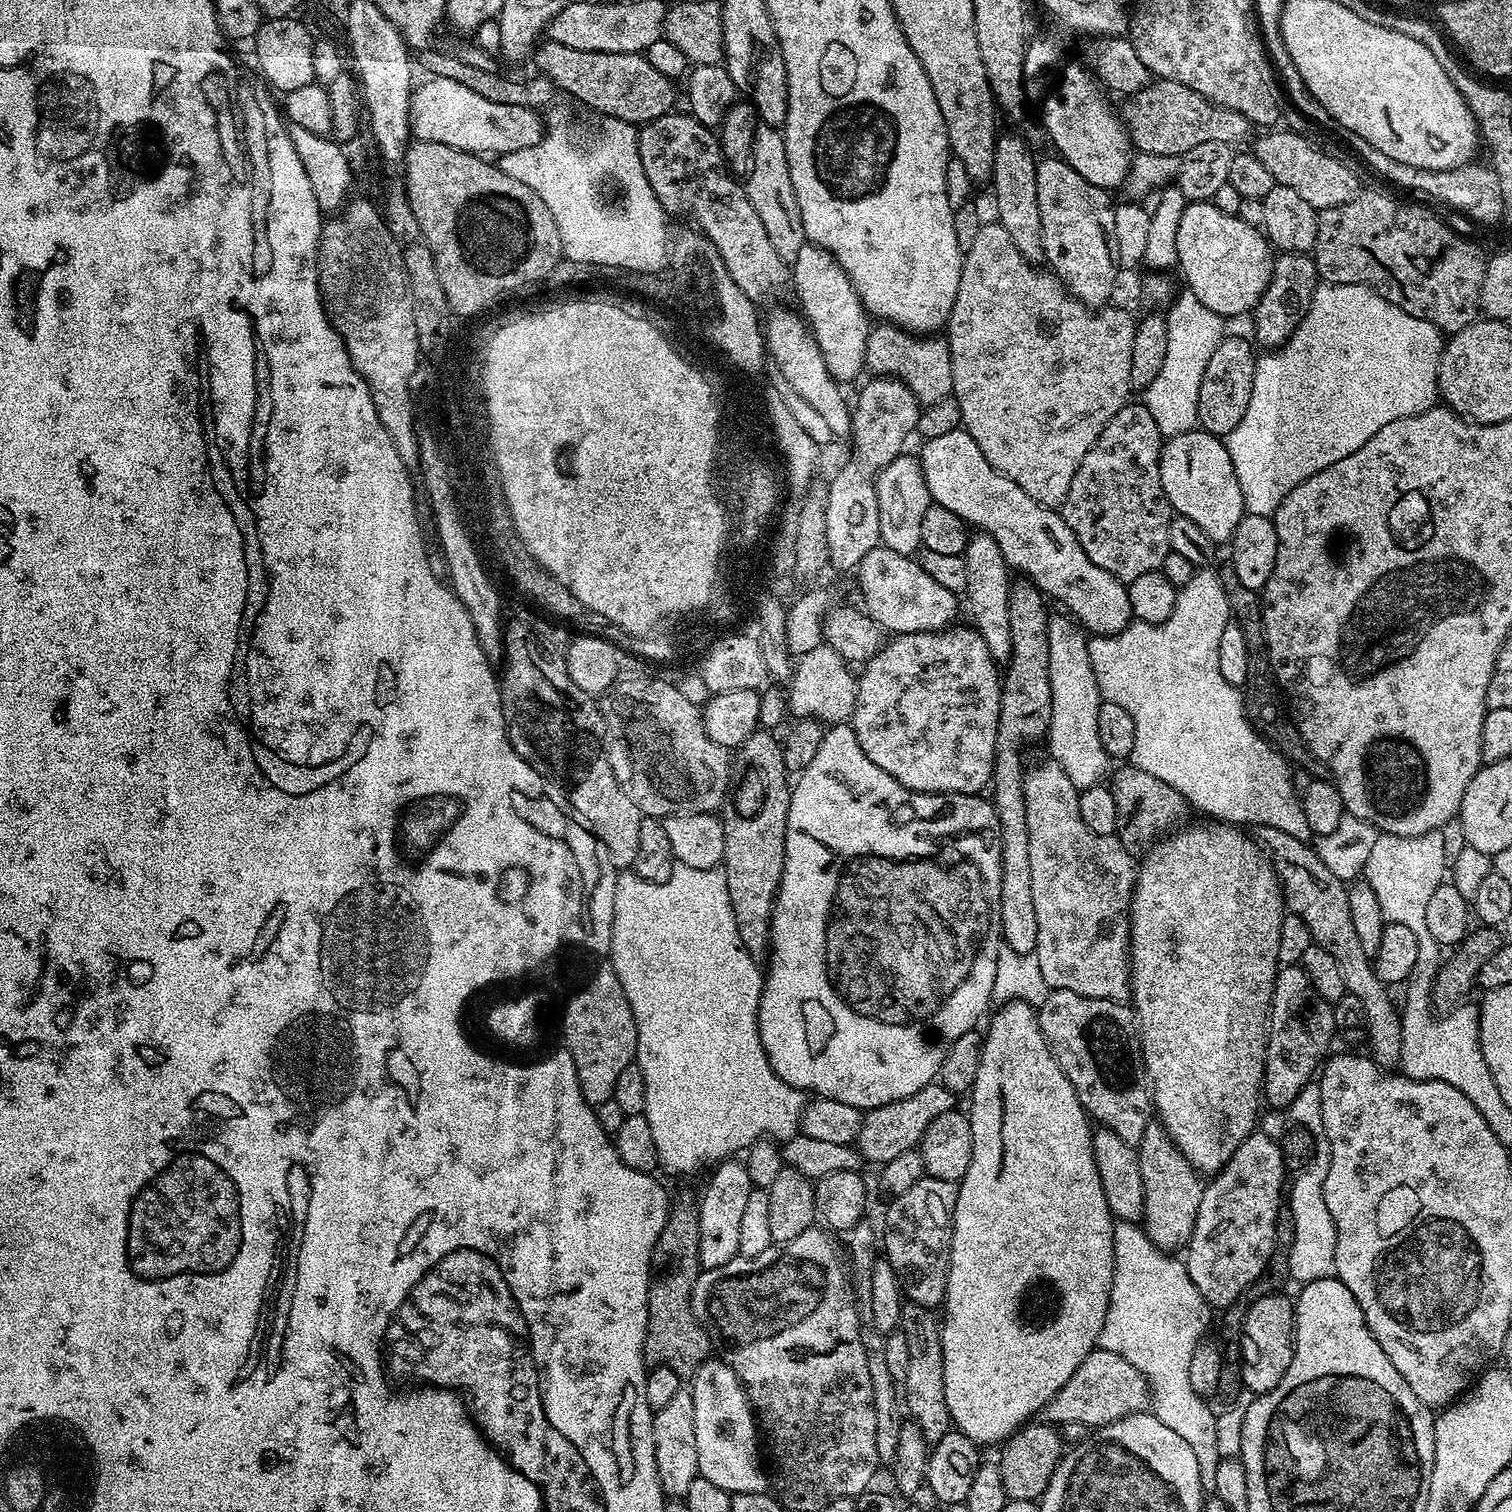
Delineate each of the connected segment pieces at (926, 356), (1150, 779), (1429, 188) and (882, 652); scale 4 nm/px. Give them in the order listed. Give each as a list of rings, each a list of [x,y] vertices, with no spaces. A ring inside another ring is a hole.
[[[877,323],[868,330],[864,366],[872,376],[892,376],[901,380],[921,406],[942,402],[942,398],[952,395],[954,374],[948,341],[944,338],[921,338],[895,324]]]
[[[1128,762],[1117,768],[1120,769],[1117,772],[1115,769],[1110,776],[1114,806],[1118,810],[1115,836],[1120,839],[1125,850],[1140,854],[1151,848],[1165,834],[1171,833],[1186,810],[1189,811],[1190,805],[1182,794],[1178,794],[1178,790],[1174,790],[1174,786],[1166,786],[1166,782],[1154,778],[1154,774],[1146,774],[1146,770],[1135,764]]]
[[[1344,132],[1345,142],[1365,160],[1372,168],[1377,168],[1386,179],[1400,188],[1409,188],[1412,192],[1421,192],[1440,204],[1449,204],[1456,212],[1469,216],[1477,225],[1482,226],[1485,220],[1494,220],[1500,212],[1499,195],[1496,192],[1494,175],[1480,169],[1469,168],[1467,164],[1461,168],[1451,168],[1448,172],[1431,172],[1418,166],[1406,166],[1406,162],[1394,162],[1394,158],[1386,158],[1379,150],[1374,150],[1366,138],[1358,138],[1358,134]]]
[[[949,626],[938,632],[902,632],[893,635],[887,642],[882,643],[880,649],[863,665],[864,673],[859,673],[856,682],[856,701],[850,723],[858,746],[862,746],[862,754],[866,754],[866,758],[870,758],[870,762],[874,762],[874,766],[886,770],[886,774],[890,774],[890,778],[894,778],[899,784],[915,792],[941,792],[942,794],[970,794],[974,796],[983,793],[989,787],[992,779],[996,761],[996,731],[1000,717],[1002,672],[996,660],[990,658],[990,652],[986,650],[986,642],[982,642],[982,638],[977,634],[975,628],[971,626],[956,627]]]

